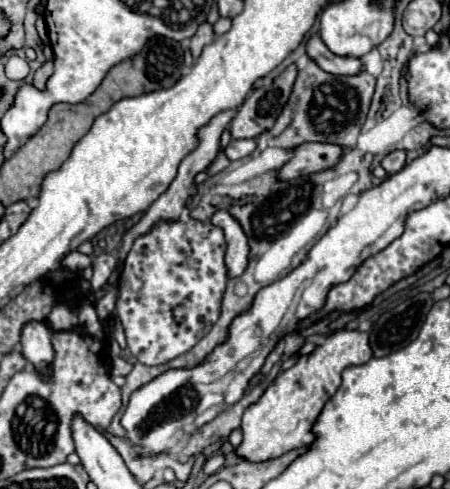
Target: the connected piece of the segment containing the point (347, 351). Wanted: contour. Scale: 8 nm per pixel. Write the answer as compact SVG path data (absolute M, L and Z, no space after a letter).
M338 330L330 334L324 344L316 346L312 354L304 354L298 362L282 372L262 394L262 398L252 404L242 418L244 442L236 452L250 460L262 462L274 456L282 456L294 448L310 446L314 442L314 422L322 412L324 404L334 396L340 386L340 374L352 364L366 364L372 358L372 348L368 342L368 332L360 330Z

